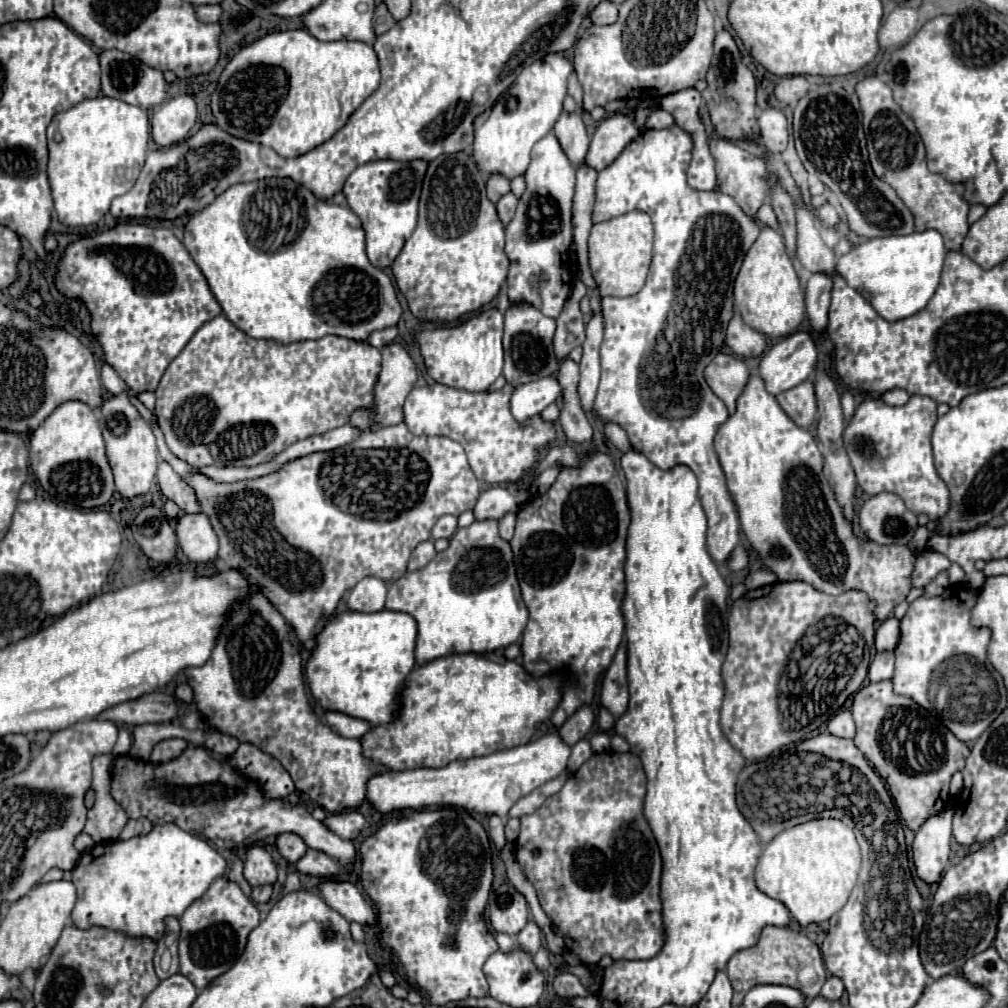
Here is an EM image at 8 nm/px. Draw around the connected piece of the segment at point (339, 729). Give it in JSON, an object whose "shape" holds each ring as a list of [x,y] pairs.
{"shape":[[[324,711],[324,721],[334,733],[348,737],[348,739],[362,739],[368,731],[374,729],[372,723],[338,713],[338,711]]]}

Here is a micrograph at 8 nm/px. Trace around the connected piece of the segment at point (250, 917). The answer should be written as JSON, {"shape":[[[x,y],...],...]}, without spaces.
{"shape":[[[218,877],[180,917],[180,973],[198,989],[204,989],[240,959],[248,935],[258,923],[258,909],[242,889],[226,877]]]}

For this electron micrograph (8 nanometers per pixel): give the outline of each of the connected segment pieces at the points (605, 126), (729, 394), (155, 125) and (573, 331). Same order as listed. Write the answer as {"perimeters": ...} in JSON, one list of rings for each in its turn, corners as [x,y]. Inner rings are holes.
{"perimeters":[[[[632,115],[606,117],[592,135],[584,163],[596,171],[602,171],[638,135],[640,131],[634,127]]],[[[718,353],[706,367],[706,383],[710,385],[714,395],[718,395],[726,403],[730,413],[734,413],[736,399],[742,393],[748,377],[750,371],[744,361],[726,353]]],[[[178,95],[160,105],[152,115],[152,139],[158,147],[170,147],[188,137],[196,123],[196,103],[190,95]]],[[[580,277],[574,279],[572,289],[570,289],[570,297],[564,305],[564,311],[558,315],[556,319],[556,333],[554,333],[554,353],[558,357],[558,361],[566,359],[568,353],[576,347],[584,343],[584,319],[580,313],[580,299],[586,295],[586,287],[580,281]]]]}

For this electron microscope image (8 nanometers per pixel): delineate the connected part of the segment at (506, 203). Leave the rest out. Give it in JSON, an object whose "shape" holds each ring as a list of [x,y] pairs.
{"shape":[[[508,193],[504,195],[498,203],[496,203],[496,209],[498,209],[498,217],[502,221],[502,225],[508,225],[514,217],[514,211],[516,211],[516,205],[518,205],[518,197],[514,193]]]}

